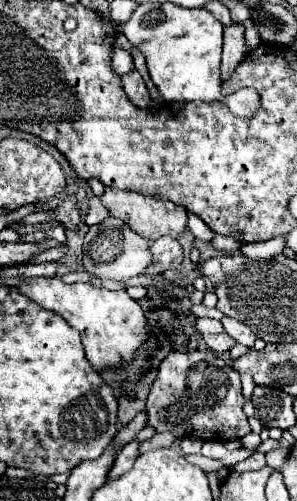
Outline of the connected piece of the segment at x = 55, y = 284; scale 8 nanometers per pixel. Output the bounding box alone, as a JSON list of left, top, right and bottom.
[18,276,150,372]

